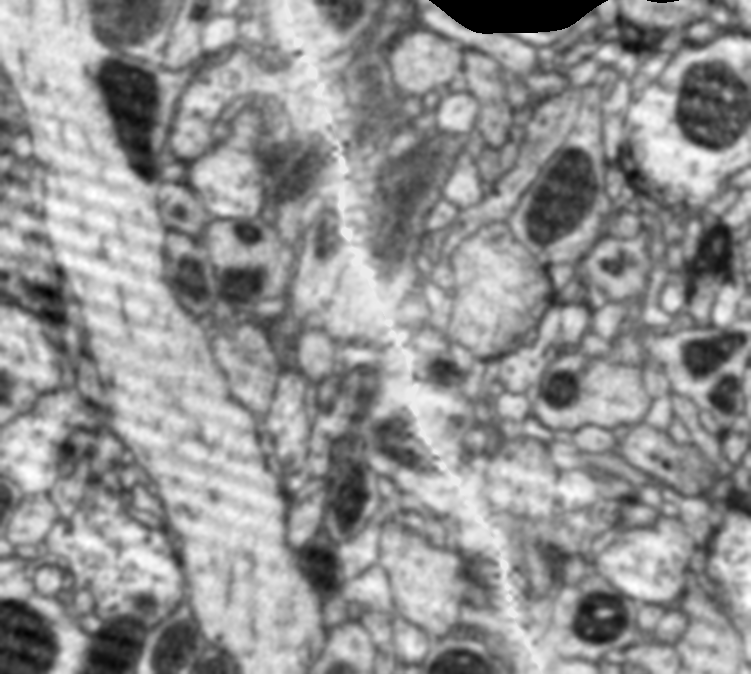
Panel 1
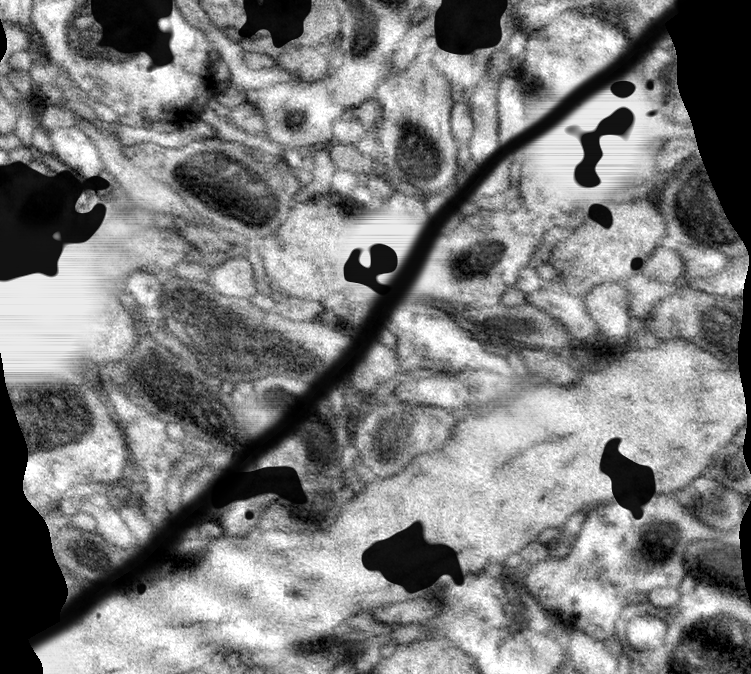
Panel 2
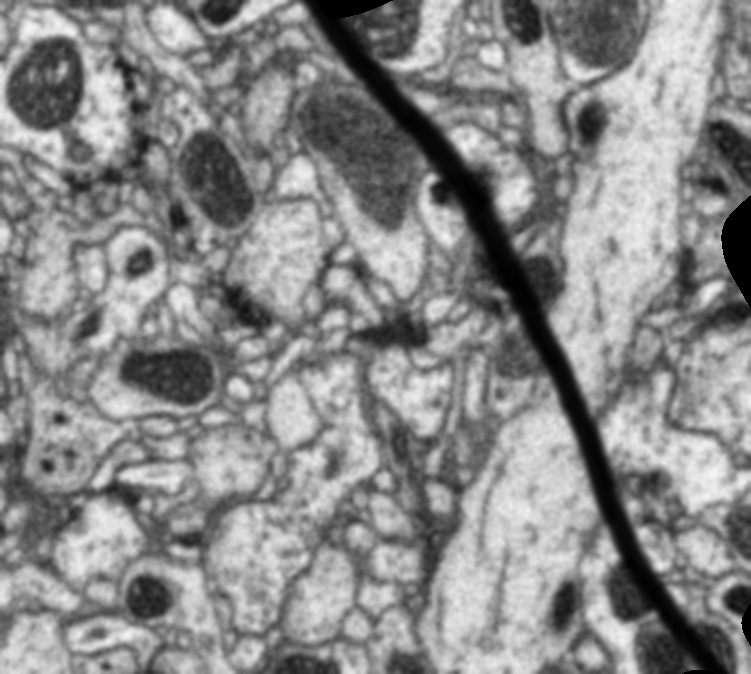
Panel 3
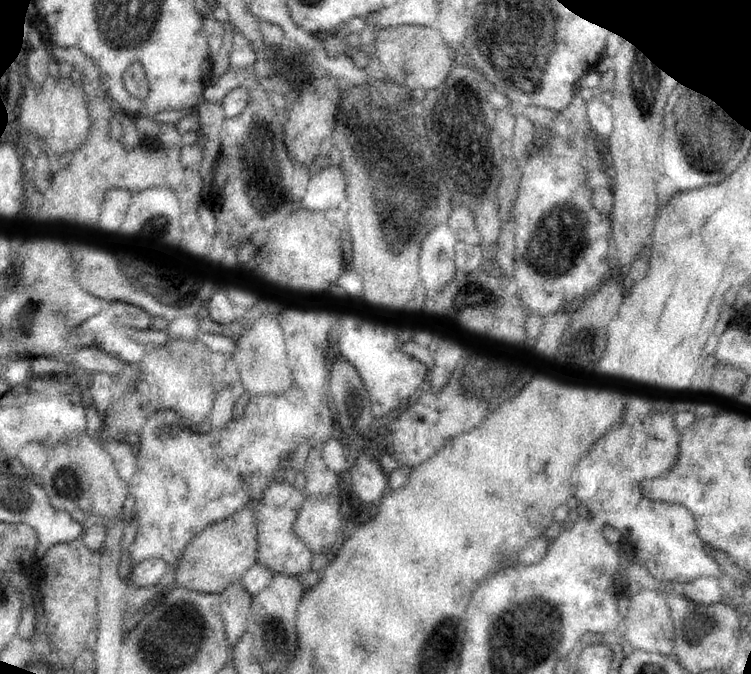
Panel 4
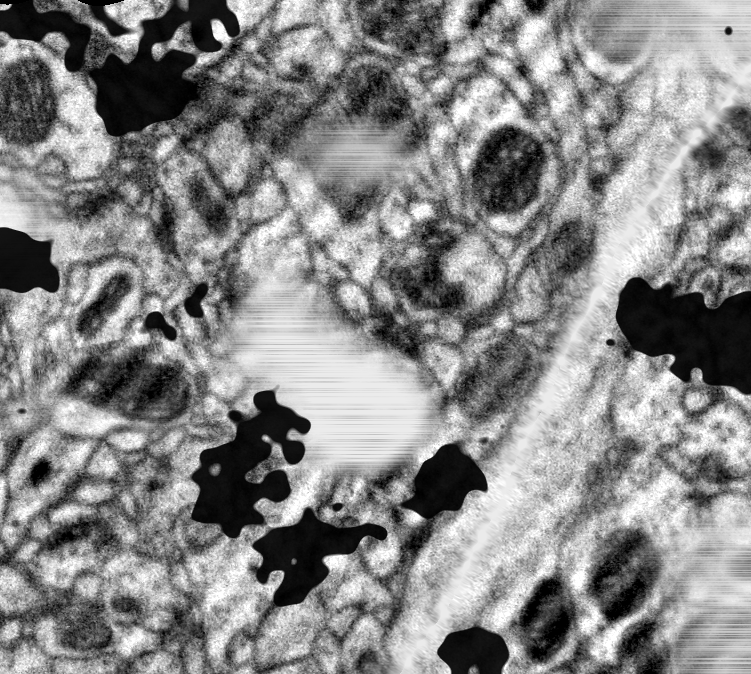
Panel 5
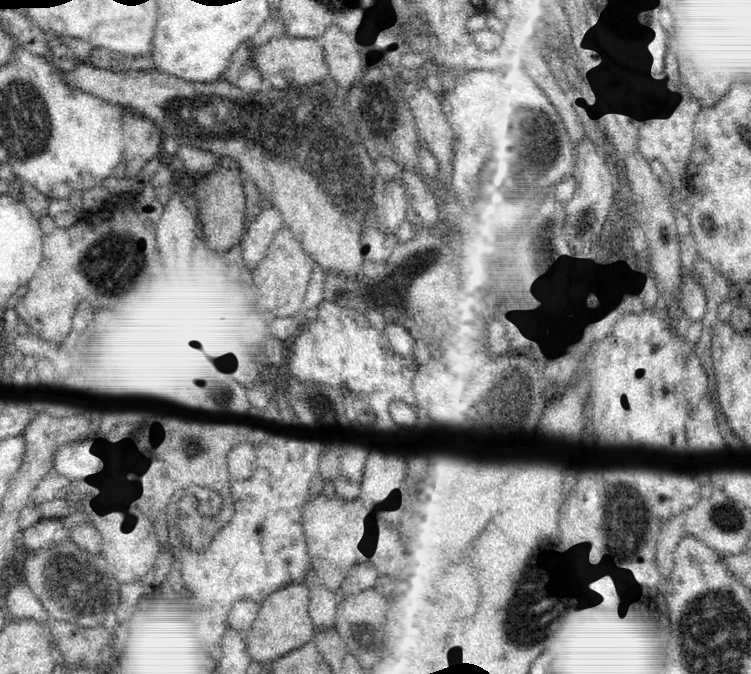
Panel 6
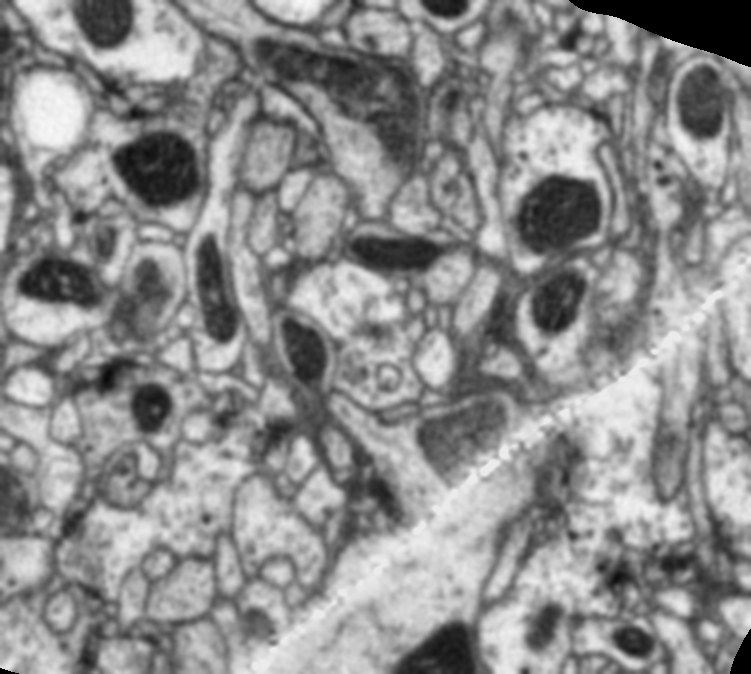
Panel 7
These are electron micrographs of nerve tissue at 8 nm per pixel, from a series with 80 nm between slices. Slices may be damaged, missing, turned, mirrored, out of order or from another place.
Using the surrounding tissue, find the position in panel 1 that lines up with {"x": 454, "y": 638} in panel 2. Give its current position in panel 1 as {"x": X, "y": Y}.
{"x": 55, "y": 390}

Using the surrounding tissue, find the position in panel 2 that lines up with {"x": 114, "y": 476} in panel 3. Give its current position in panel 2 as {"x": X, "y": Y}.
{"x": 506, "y": 68}

